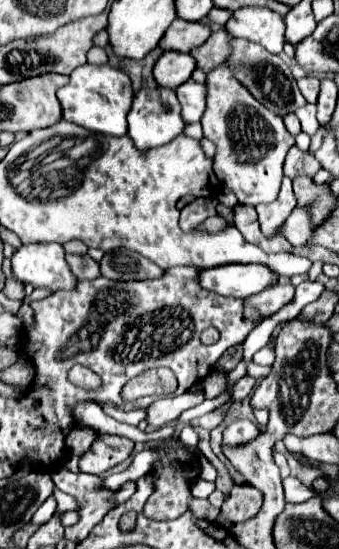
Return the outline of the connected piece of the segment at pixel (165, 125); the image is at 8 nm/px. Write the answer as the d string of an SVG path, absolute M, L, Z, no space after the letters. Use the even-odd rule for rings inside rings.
M143 87L141 91L137 91L133 97L133 105L127 115L127 121L129 121L127 135L133 139L135 147L143 149L143 151L161 147L161 145L173 141L185 129L185 123L181 117L181 105L175 95L175 89L167 89L167 87L155 87L155 89Z

